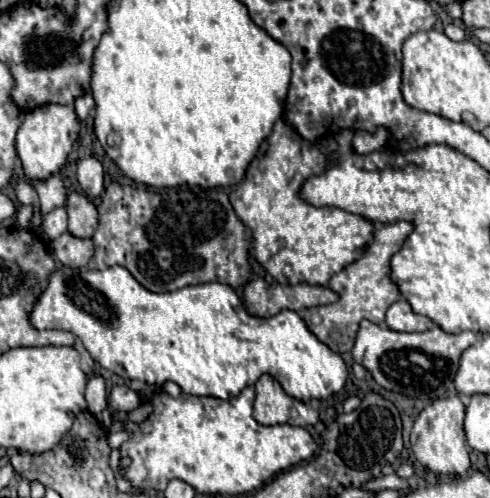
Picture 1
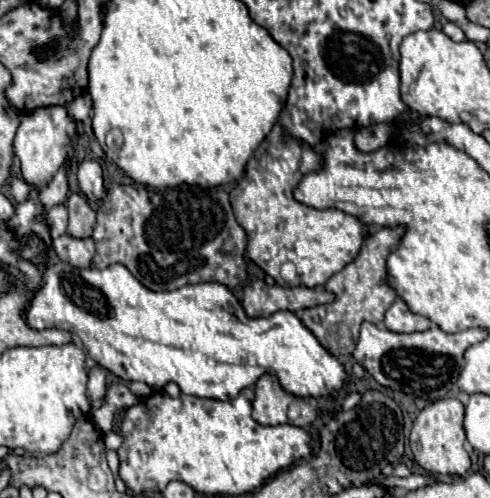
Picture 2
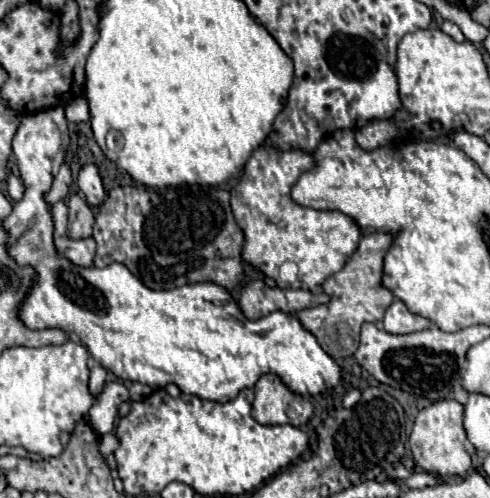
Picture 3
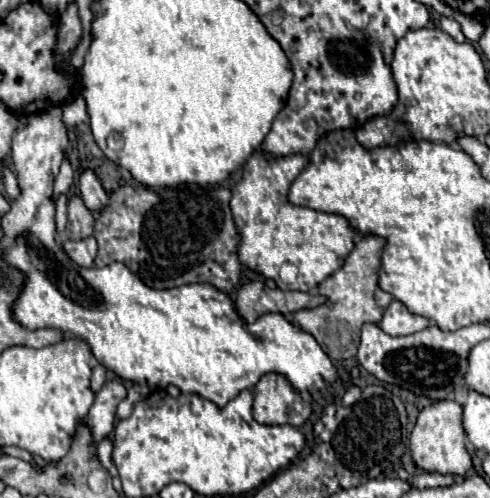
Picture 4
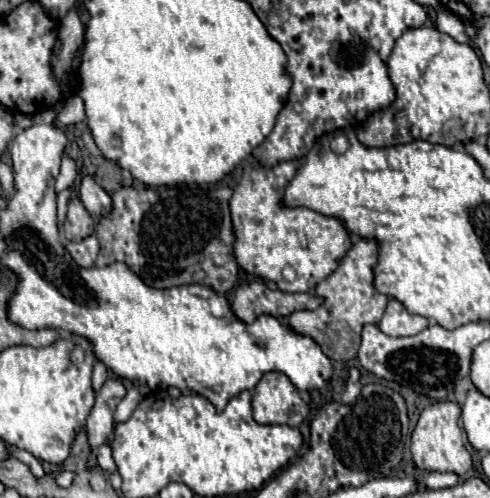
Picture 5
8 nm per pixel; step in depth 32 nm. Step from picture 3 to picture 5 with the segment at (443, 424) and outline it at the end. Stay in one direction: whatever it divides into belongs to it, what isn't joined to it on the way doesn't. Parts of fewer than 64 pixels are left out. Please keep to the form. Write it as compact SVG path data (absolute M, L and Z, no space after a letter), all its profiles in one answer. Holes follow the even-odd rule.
M448 400L434 402L420 412L418 424L412 432L412 444L410 444L412 460L420 470L454 472L454 474L462 476L472 468L472 458L464 446L464 438L462 438L458 420L460 420L460 406L456 402L448 402Z

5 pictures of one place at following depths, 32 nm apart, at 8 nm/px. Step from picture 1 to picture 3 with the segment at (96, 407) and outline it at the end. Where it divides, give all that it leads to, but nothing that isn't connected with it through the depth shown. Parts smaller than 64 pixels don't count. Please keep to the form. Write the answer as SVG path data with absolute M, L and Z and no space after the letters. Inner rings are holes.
M94 366L90 370L90 384L88 384L88 390L92 392L92 396L100 396L102 388L104 388L104 382L106 382L106 370L102 366Z

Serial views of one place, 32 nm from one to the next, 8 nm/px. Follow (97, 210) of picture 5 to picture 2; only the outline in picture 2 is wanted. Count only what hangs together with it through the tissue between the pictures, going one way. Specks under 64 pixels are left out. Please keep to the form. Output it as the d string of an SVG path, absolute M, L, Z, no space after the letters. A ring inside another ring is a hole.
M84 160L78 166L78 184L80 190L88 200L98 202L104 196L104 186L102 186L102 166L96 160Z

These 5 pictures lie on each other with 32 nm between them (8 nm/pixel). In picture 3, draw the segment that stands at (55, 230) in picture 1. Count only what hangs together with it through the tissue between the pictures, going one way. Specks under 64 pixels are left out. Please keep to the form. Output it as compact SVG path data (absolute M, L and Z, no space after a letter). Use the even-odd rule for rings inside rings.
M58 202L52 206L52 222L54 222L54 238L66 234L68 224L68 208L64 202Z

